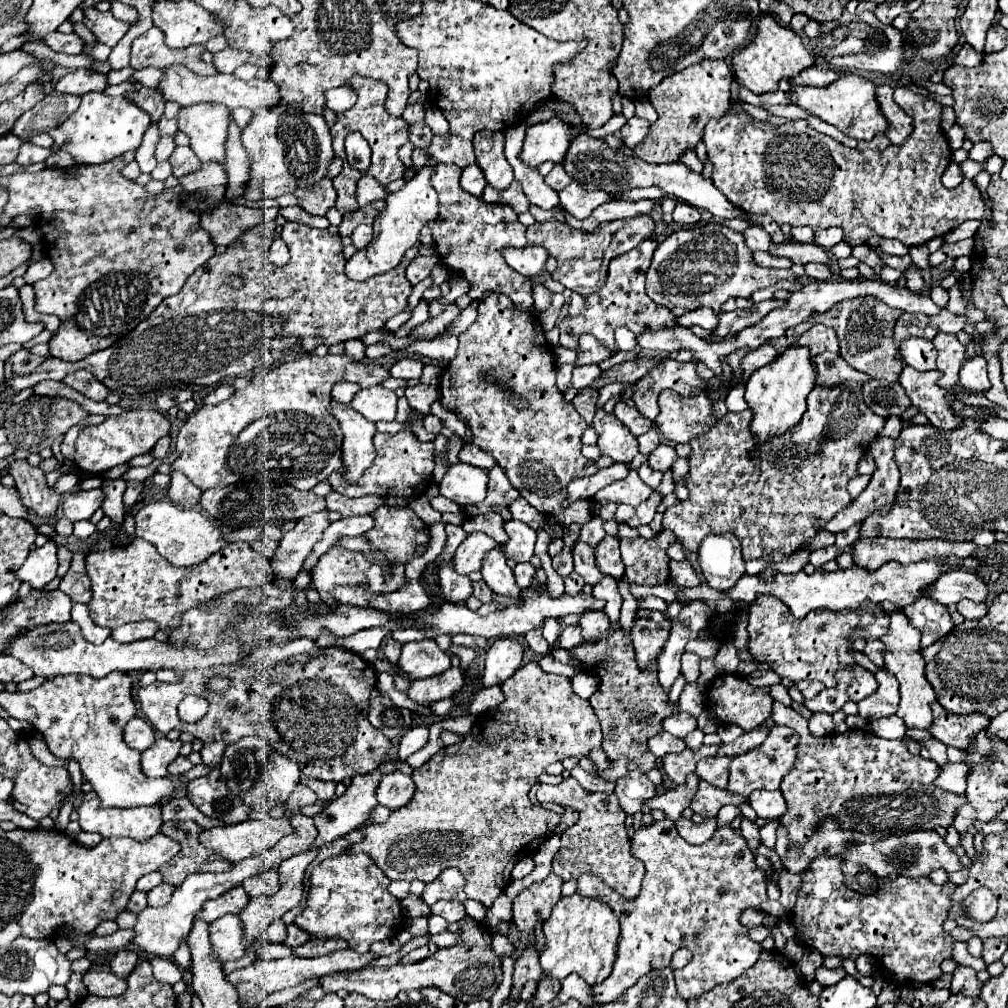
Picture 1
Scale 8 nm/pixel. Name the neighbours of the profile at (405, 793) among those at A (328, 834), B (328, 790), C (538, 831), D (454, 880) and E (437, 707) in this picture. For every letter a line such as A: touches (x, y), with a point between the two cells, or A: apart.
A: touches (378, 786)
B: apart
C: touches (411, 797)
D: apart
E: apart

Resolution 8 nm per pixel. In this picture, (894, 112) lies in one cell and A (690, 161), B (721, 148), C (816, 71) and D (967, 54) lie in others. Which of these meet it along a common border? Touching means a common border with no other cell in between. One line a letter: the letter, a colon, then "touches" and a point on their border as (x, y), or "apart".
A: apart
B: touches (905, 114)
C: apart
D: apart

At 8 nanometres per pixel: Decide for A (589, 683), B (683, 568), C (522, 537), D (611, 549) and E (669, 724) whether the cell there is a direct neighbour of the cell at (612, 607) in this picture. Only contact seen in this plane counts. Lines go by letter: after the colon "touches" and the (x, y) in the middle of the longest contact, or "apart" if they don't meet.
A: apart
B: apart
C: apart
D: touches (612, 576)
E: apart

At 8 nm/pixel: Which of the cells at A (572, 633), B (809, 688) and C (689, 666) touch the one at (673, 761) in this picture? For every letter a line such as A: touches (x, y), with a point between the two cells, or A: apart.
A: apart
B: apart
C: apart

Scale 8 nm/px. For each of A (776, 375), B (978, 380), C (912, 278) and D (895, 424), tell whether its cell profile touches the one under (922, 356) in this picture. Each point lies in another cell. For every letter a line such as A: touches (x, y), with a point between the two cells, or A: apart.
A: apart
B: apart
C: apart
D: apart

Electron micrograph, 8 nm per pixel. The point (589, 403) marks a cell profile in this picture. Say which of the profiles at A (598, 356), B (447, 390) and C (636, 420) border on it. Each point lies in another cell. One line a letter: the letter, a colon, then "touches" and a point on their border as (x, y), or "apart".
A: apart
B: touches (579, 414)
C: apart

